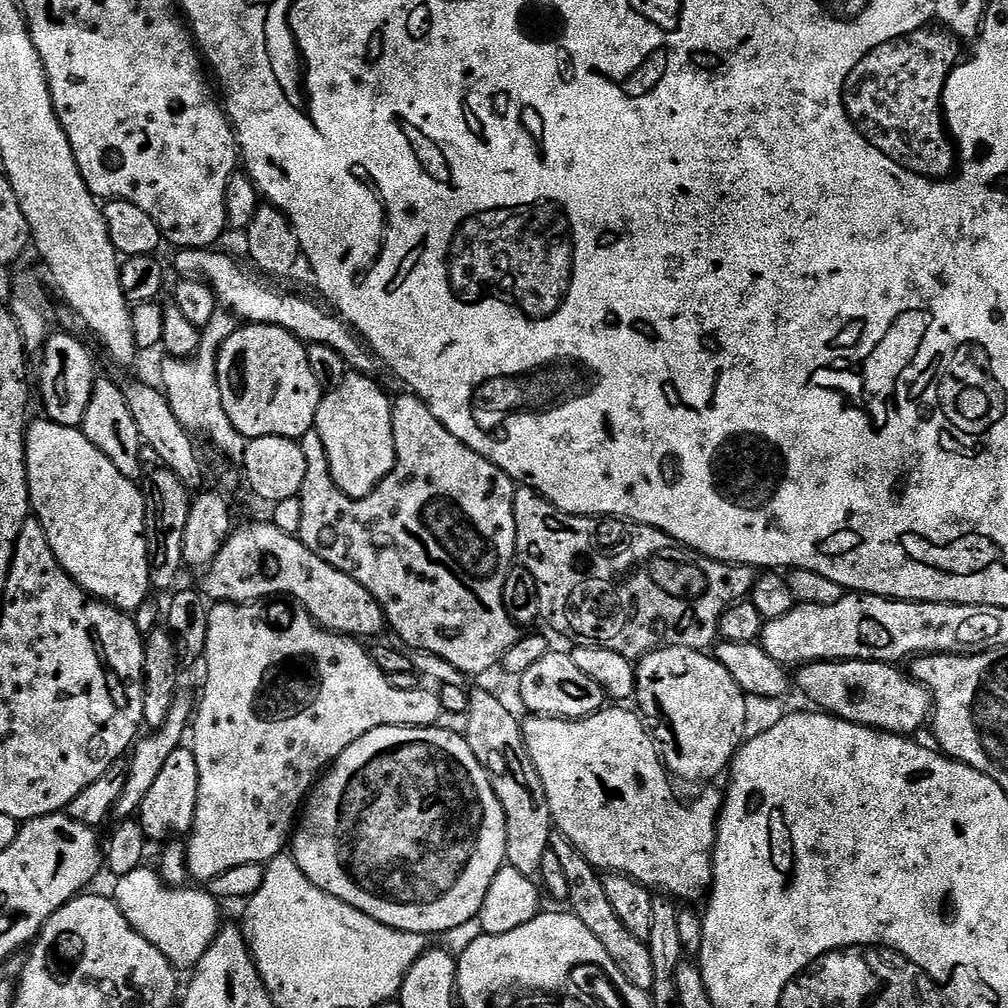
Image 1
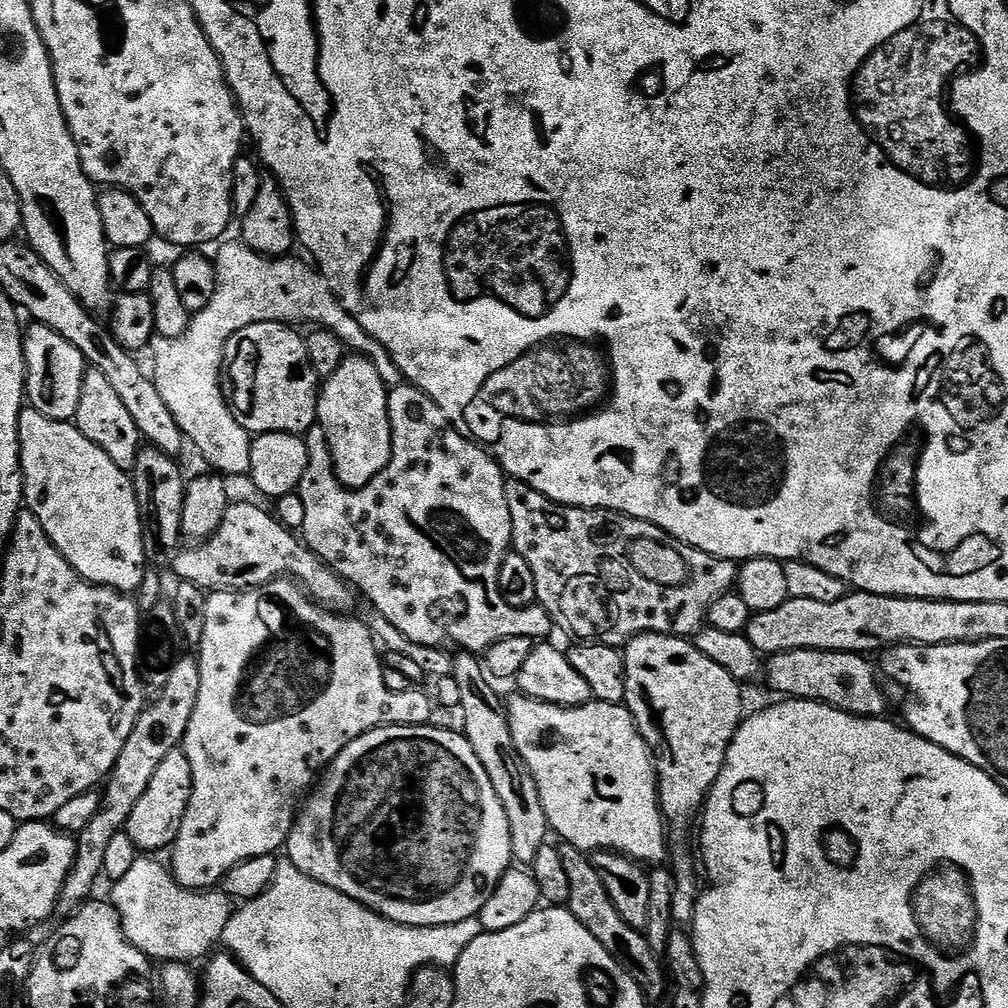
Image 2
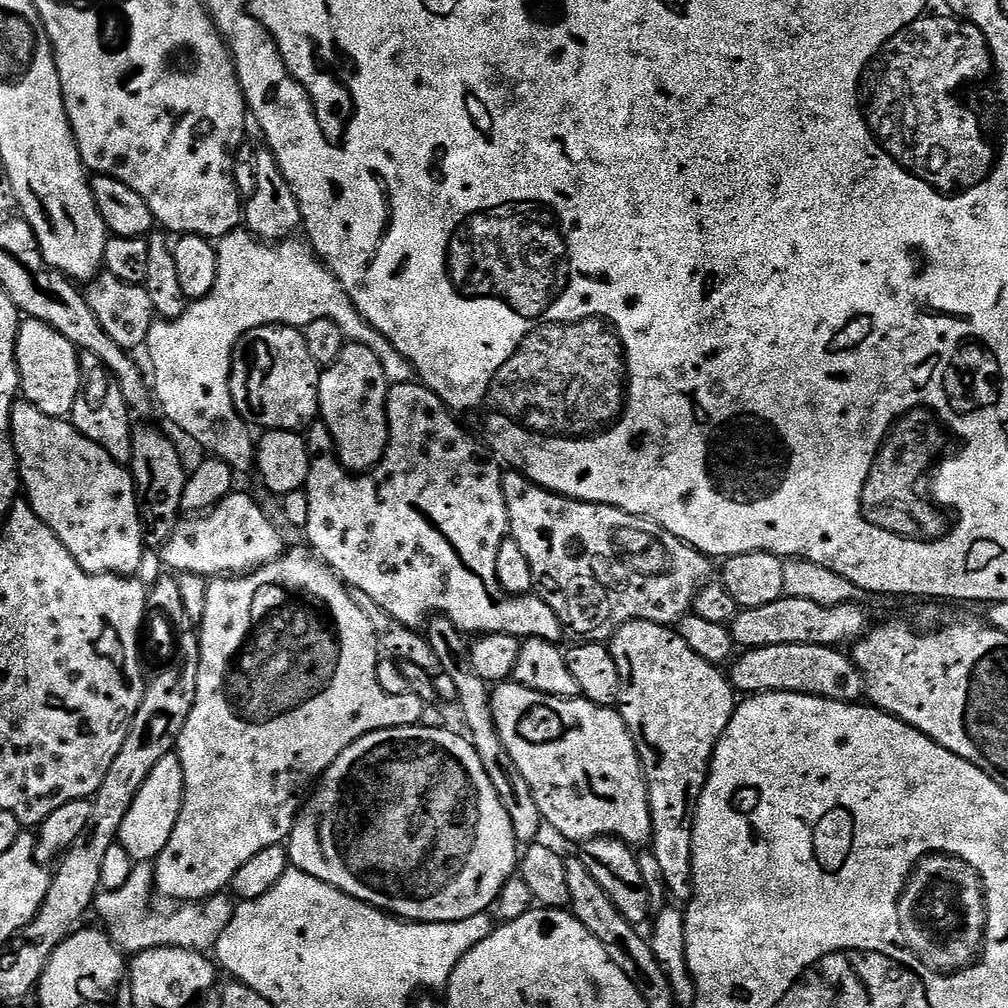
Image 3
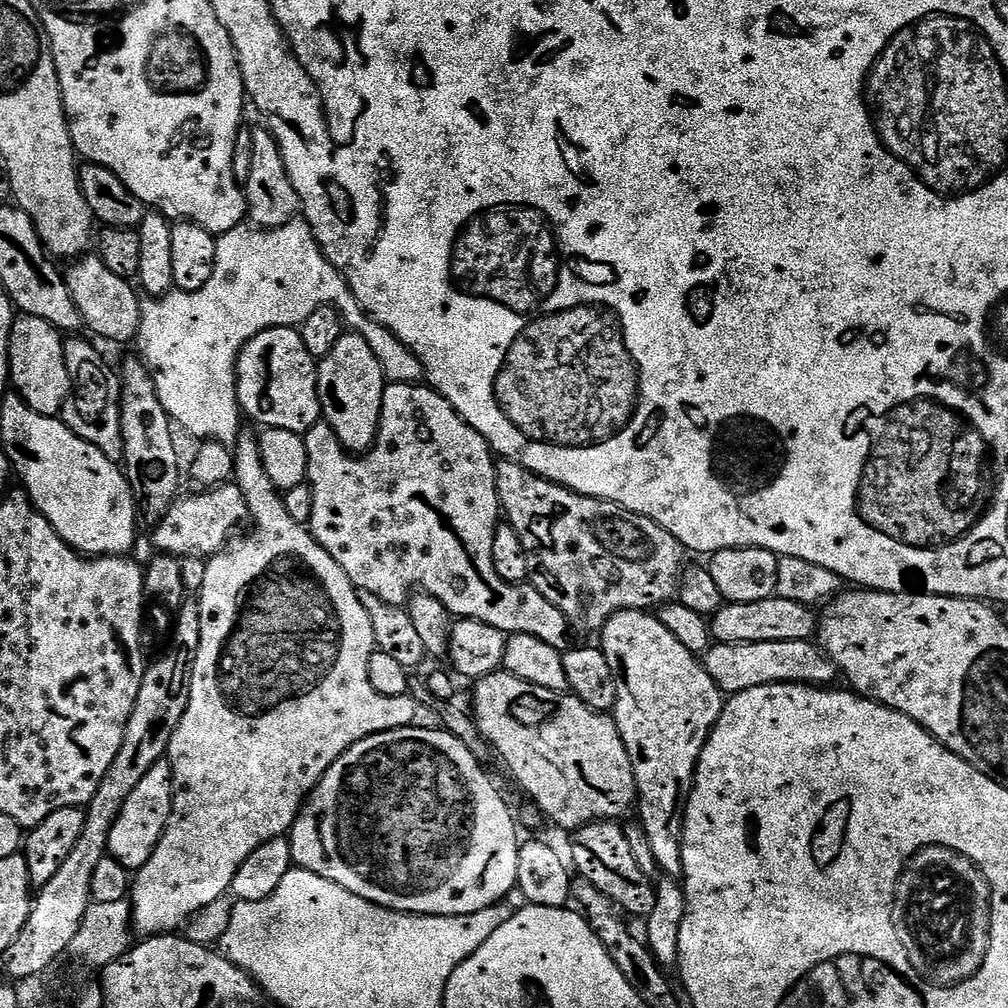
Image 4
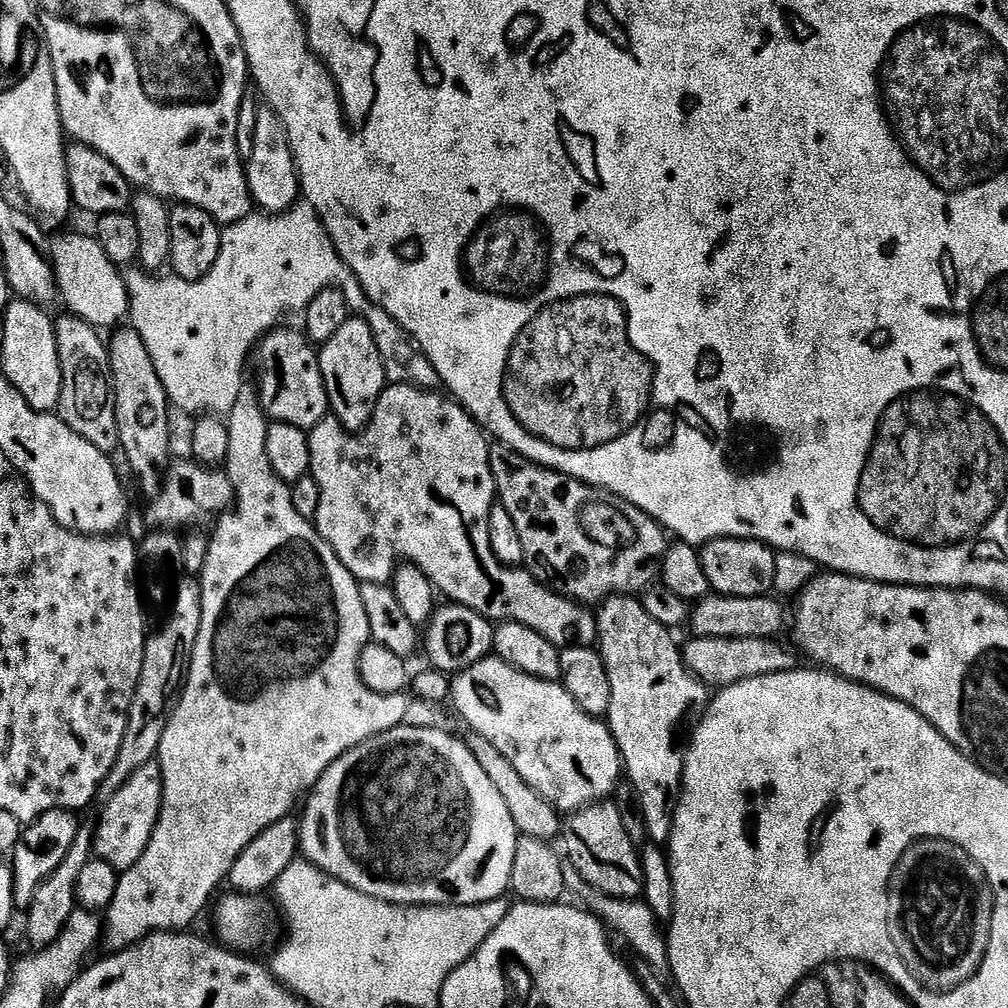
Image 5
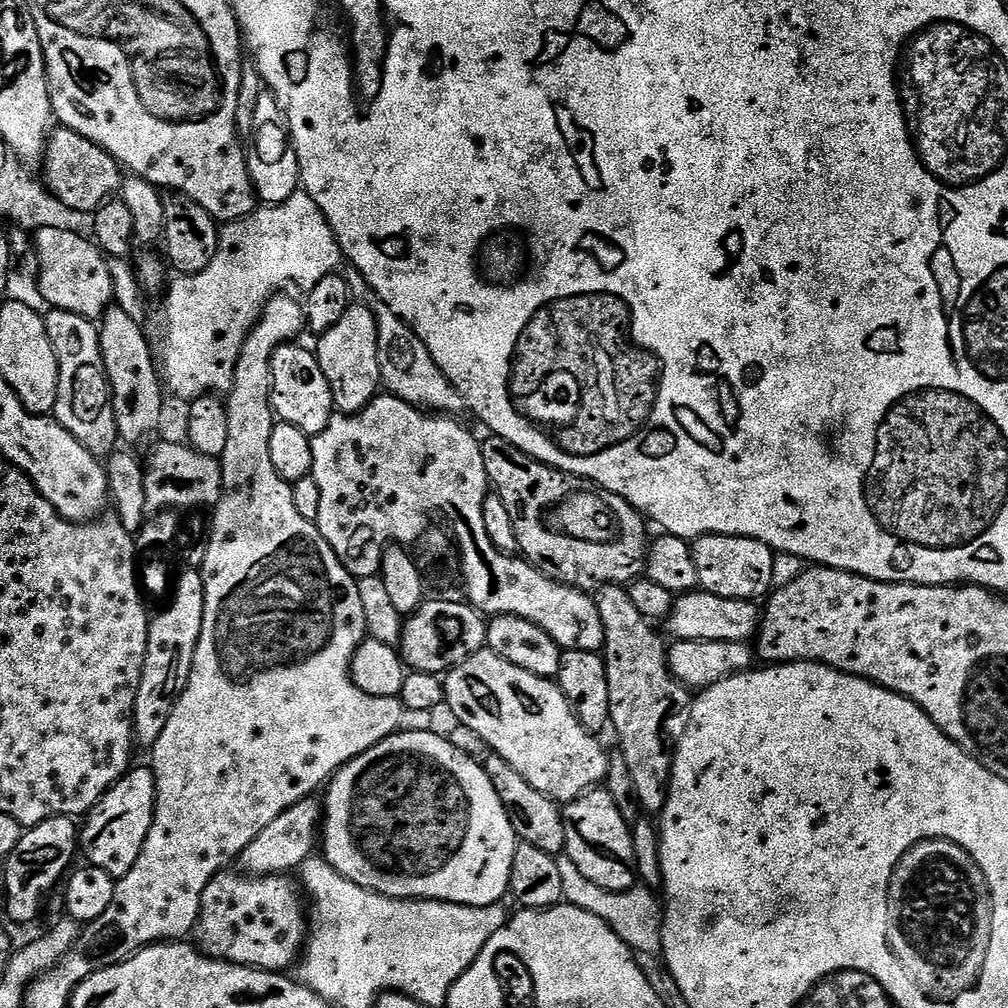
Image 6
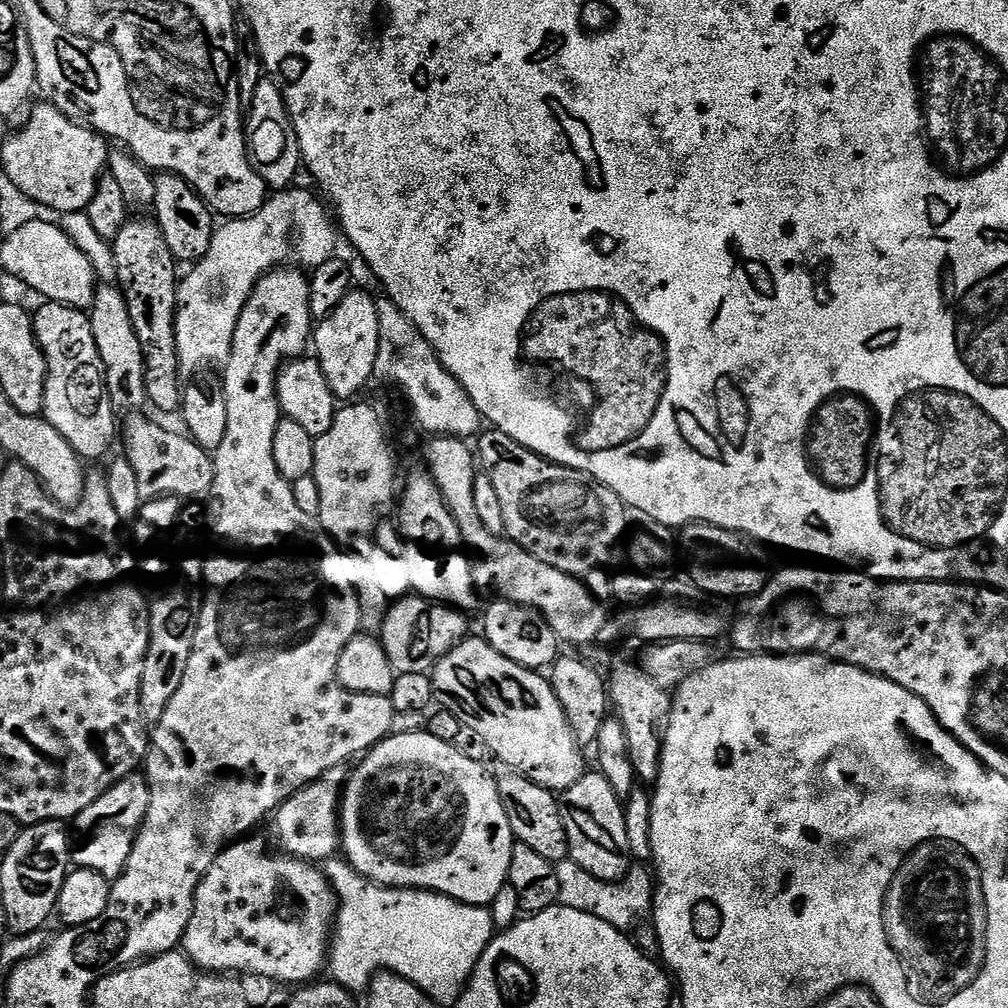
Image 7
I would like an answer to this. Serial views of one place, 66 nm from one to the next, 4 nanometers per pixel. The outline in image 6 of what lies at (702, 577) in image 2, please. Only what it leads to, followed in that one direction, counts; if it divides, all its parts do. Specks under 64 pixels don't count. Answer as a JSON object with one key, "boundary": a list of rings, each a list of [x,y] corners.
{"boundary":[[[489,435],[481,443],[482,462],[486,462],[486,474],[495,499],[506,506],[510,522],[514,524],[516,547],[519,555],[534,565],[544,576],[557,580],[571,588],[595,590],[602,584],[627,586],[641,575],[646,564],[650,536],[644,533],[645,517],[632,505],[613,492],[599,488],[591,480],[583,480],[559,468],[543,464],[527,456],[501,436]]]}

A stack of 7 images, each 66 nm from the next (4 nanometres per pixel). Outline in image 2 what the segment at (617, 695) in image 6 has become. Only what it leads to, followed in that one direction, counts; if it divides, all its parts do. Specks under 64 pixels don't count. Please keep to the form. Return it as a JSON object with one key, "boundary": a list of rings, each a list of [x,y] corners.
{"boundary":[[[644,632],[628,641],[623,653],[626,666],[624,704],[631,710],[643,740],[652,751],[657,780],[660,783],[660,808],[664,811],[664,818],[670,829],[668,832],[670,869],[676,883],[673,896],[673,922],[676,926],[690,926],[694,922],[694,912],[700,901],[702,880],[698,875],[698,860],[694,855],[693,845],[692,848],[688,845],[688,835],[692,832],[692,823],[695,820],[697,823],[701,815],[704,801],[708,799],[708,791],[721,773],[726,750],[729,749],[730,742],[745,717],[741,690],[743,687],[725,667],[719,666],[706,657],[706,654],[702,654],[695,643],[687,637]]]}

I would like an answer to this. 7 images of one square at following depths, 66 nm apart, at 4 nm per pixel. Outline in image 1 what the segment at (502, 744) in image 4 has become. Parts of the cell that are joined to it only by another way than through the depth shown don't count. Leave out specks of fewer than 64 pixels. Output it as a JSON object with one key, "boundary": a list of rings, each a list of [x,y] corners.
{"boundary":[[[605,706],[581,720],[532,714],[523,721],[525,746],[541,775],[555,831],[561,832],[598,870],[620,872],[680,902],[703,901],[712,886],[712,851],[724,797],[719,791],[704,792],[697,804],[683,804],[672,789],[673,781],[649,725],[633,712],[628,706]]]}

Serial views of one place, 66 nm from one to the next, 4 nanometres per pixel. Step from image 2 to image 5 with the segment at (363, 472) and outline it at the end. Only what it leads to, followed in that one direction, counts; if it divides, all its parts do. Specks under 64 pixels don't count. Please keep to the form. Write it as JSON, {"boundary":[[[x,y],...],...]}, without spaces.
{"boundary":[[[350,318],[334,333],[330,342],[323,344],[318,355],[331,415],[337,416],[341,426],[348,432],[360,432],[370,422],[370,418],[378,406],[378,398],[386,387],[382,358],[378,354],[378,346],[374,342],[374,334],[370,330],[370,326],[362,318]]]}

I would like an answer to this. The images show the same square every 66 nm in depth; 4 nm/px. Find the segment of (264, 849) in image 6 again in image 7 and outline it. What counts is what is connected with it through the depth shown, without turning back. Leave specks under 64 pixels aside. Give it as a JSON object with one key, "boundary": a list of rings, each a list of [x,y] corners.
{"boundary":[[[347,767],[331,768],[319,780],[302,786],[286,802],[282,802],[271,817],[272,840],[285,857],[309,862],[331,860],[341,851],[340,805],[344,786],[350,775]]]}

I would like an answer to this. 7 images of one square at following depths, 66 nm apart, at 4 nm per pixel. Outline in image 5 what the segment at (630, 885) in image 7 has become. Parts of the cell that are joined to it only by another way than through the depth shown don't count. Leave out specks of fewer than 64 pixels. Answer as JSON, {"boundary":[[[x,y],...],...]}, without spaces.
{"boundary":[[[565,863],[562,878],[564,879],[565,889],[569,893],[573,892],[581,900],[577,901],[593,916],[603,921],[613,933],[616,931],[640,955],[639,959],[652,967],[652,972],[663,984],[675,985],[674,970],[670,966],[670,958],[668,957],[668,941],[662,931],[661,921],[657,920],[650,910],[650,906],[644,903],[643,899],[619,900],[613,896],[604,896],[602,893],[597,892],[595,888],[591,888],[580,877],[578,870],[574,870],[574,866],[569,863]]]}

